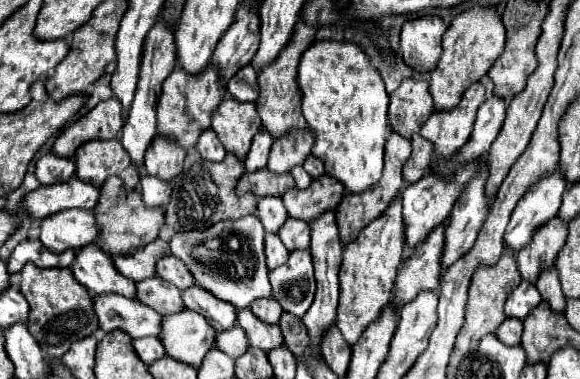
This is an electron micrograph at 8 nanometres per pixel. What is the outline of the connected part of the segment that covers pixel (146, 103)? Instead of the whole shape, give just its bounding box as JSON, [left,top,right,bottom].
[122,18,176,168]

